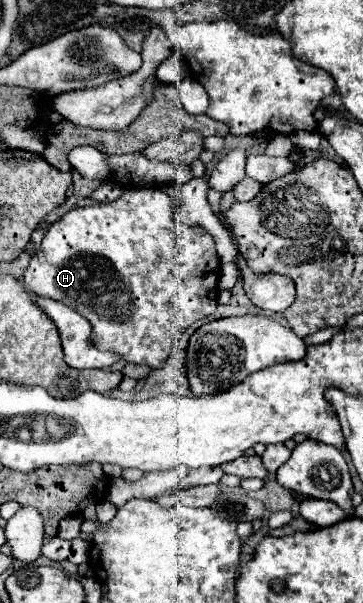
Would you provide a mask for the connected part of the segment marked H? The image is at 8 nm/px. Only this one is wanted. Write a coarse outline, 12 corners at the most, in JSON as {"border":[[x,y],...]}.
{"border":[[126,190],[46,230],[24,286],[162,368],[216,310],[212,236]]}

